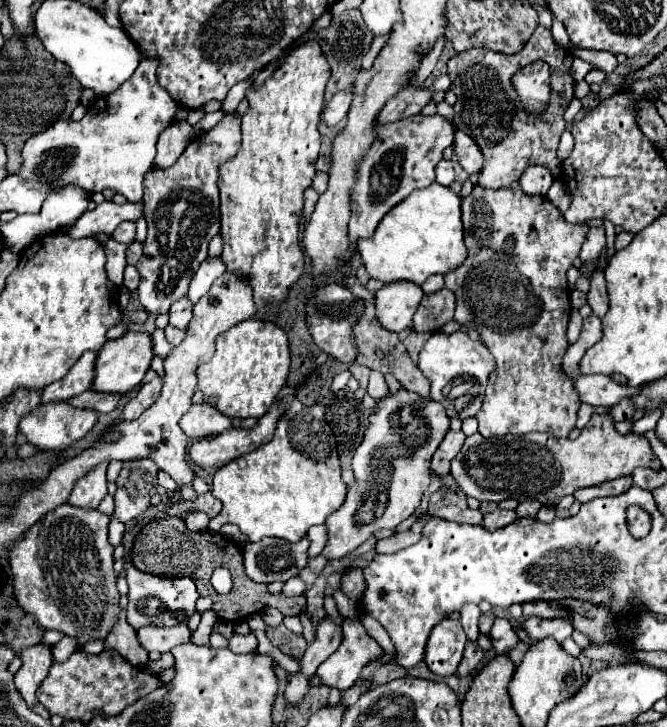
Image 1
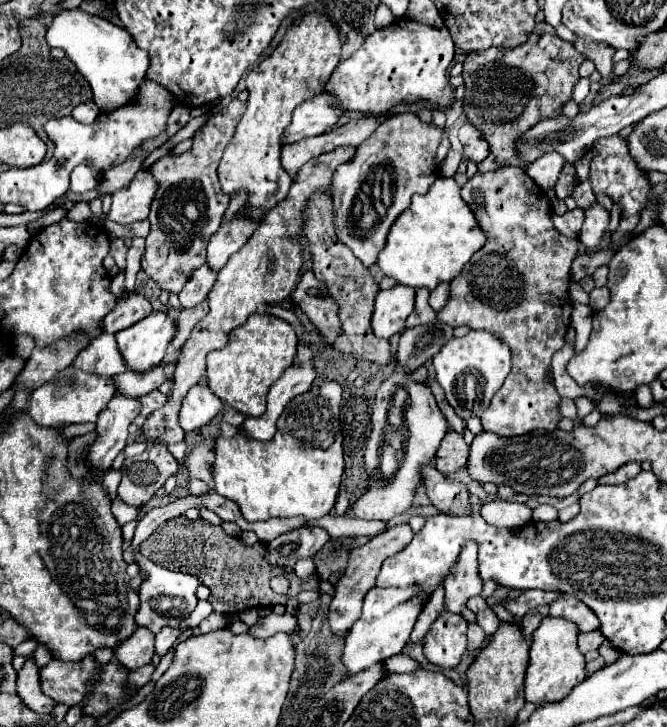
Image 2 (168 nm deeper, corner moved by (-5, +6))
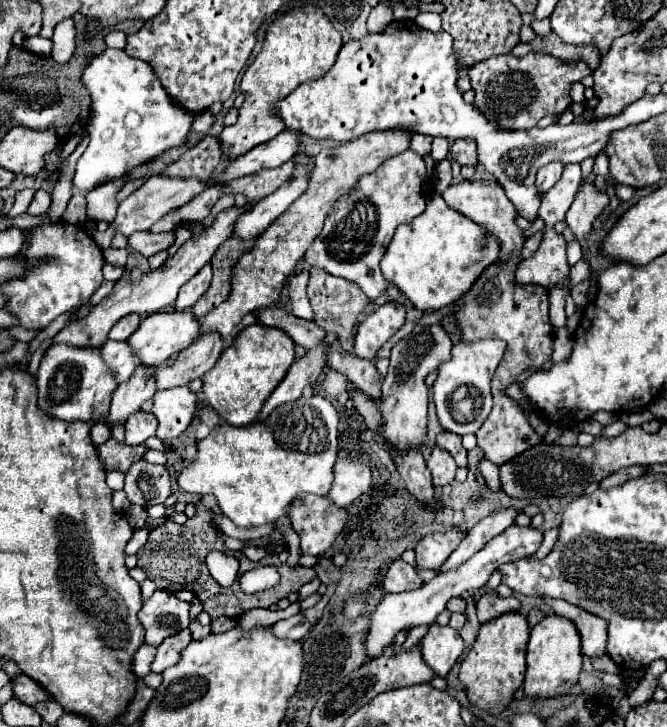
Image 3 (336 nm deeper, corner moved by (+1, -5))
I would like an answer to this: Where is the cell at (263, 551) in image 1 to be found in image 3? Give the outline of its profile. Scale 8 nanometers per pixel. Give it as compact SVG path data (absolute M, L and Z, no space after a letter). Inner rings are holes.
M302 495L290 503L290 521L300 535L300 547L308 555L322 555L344 529L348 509L338 509L330 497Z

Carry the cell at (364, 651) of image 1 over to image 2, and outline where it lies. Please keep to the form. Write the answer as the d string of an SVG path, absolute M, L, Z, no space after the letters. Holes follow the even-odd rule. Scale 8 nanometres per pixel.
M370 588L364 598L362 616L354 622L344 638L346 644L342 652L342 664L346 666L348 676L368 670L370 666L380 664L394 654L400 654L408 644L412 626L424 604L426 596L420 592L420 588Z

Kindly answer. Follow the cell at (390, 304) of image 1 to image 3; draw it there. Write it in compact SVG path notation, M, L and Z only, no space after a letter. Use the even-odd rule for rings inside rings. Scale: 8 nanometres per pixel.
M392 301L378 307L358 325L354 337L354 355L374 359L376 351L404 325L404 321L406 321L404 305Z

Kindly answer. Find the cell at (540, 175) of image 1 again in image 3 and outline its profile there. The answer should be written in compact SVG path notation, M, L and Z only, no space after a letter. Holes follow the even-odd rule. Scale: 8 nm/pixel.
M548 163L544 167L538 169L538 175L536 175L536 187L540 193L546 193L550 187L554 187L562 175L562 169L564 169L564 163Z

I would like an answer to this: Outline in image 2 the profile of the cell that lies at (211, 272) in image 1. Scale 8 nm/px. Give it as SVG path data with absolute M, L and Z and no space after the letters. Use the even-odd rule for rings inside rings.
M238 212L230 224L222 224L208 242L208 266L212 268L212 272L220 272L228 258L246 244L248 236L252 236L256 228L256 222L244 220L244 216Z

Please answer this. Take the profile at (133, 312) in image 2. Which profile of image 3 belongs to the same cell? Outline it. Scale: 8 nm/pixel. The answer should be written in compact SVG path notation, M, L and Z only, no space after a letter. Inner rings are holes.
M136 313L126 315L126 317L122 317L122 319L112 327L108 339L114 339L114 341L126 341L126 339L138 329L138 325L140 325L140 317L138 317Z

